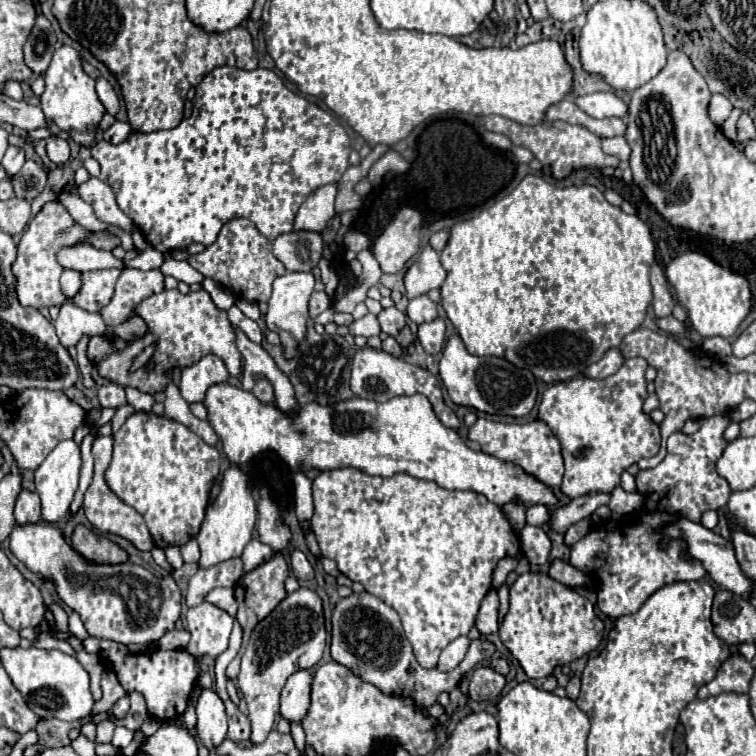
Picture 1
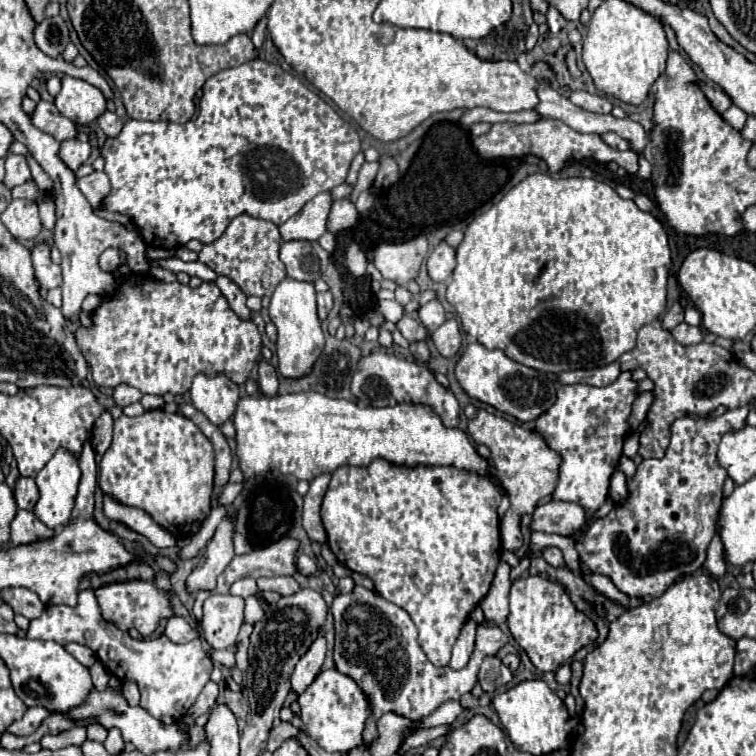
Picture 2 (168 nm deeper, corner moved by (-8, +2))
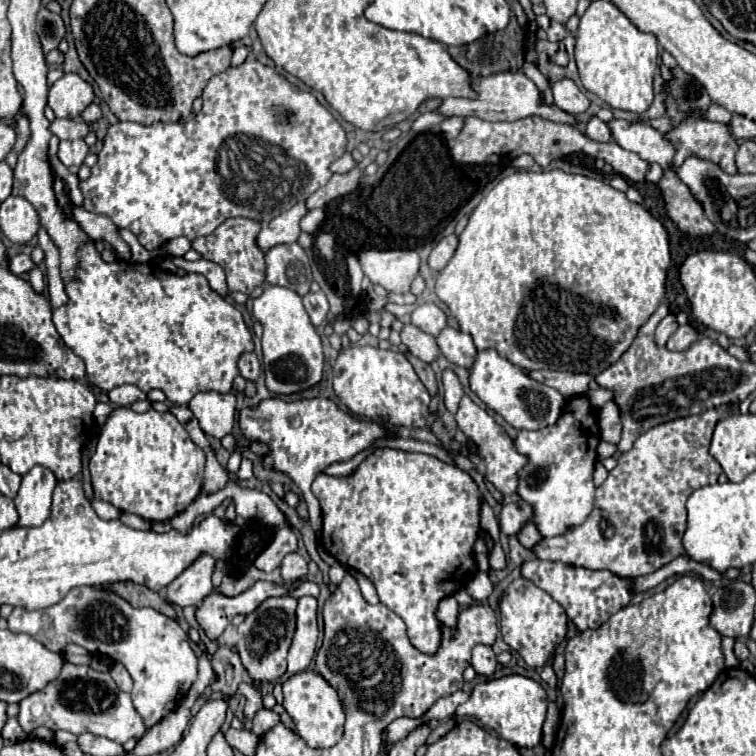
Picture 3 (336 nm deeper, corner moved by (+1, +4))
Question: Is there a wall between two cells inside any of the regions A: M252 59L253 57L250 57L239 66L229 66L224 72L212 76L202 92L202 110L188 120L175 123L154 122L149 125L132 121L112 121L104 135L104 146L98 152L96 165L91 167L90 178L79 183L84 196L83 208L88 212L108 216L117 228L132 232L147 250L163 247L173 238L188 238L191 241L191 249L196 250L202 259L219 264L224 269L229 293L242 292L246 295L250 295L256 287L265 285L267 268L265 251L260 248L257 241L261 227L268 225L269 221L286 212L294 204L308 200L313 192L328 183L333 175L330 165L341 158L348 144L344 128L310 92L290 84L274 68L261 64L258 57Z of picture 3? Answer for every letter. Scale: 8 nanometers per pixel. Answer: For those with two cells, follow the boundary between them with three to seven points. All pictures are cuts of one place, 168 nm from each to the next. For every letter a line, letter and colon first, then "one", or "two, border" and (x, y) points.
A: two, border (262, 225), (256, 219), (249, 217), (230, 216), (209, 234), (196, 237), (191, 241)

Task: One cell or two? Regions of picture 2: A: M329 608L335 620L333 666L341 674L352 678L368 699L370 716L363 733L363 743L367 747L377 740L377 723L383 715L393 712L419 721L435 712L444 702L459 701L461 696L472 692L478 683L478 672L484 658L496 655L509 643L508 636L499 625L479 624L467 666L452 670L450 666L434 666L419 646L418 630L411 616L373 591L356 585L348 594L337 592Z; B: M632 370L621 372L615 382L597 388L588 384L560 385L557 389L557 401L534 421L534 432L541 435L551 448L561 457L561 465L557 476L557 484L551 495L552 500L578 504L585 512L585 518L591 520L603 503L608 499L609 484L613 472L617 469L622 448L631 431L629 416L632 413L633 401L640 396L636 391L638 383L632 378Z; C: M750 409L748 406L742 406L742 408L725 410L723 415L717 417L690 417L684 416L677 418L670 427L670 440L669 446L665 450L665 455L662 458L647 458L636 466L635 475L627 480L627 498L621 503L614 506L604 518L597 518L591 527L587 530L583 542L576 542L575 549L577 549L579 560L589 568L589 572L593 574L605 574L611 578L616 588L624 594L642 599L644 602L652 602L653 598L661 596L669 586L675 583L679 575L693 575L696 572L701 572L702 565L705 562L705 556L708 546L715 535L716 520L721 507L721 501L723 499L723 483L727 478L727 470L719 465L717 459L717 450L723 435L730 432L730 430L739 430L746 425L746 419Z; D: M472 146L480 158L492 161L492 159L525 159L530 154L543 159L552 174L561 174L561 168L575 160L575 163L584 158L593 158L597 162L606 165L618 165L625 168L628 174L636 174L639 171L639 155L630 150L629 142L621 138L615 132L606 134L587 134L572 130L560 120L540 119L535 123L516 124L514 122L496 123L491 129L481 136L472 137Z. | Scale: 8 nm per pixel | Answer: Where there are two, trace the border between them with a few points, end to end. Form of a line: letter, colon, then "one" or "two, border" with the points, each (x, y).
A: one
B: one
C: one
D: two, border (601, 135), (600, 137), (612, 147), (629, 150)

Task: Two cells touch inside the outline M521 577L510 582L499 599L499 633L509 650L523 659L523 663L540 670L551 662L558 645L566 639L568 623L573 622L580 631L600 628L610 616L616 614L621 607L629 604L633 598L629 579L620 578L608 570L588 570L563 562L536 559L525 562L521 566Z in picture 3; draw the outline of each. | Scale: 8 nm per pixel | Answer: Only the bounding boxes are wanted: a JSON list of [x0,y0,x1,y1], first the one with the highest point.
[[520,559,633,631],[499,577,568,670]]

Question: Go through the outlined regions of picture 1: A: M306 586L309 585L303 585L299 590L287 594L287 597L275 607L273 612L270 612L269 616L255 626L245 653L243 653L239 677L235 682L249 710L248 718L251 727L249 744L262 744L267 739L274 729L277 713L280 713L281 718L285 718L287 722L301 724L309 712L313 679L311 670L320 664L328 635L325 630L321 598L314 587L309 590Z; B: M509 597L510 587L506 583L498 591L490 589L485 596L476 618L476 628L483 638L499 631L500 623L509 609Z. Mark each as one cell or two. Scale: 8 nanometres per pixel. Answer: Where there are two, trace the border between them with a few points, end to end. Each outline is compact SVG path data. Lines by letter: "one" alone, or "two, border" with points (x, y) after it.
A: two, border (310, 671), (308, 669), (295, 671), (286, 680), (279, 695), (279, 712)
B: two, border (498, 591), (497, 621), (499, 623)

